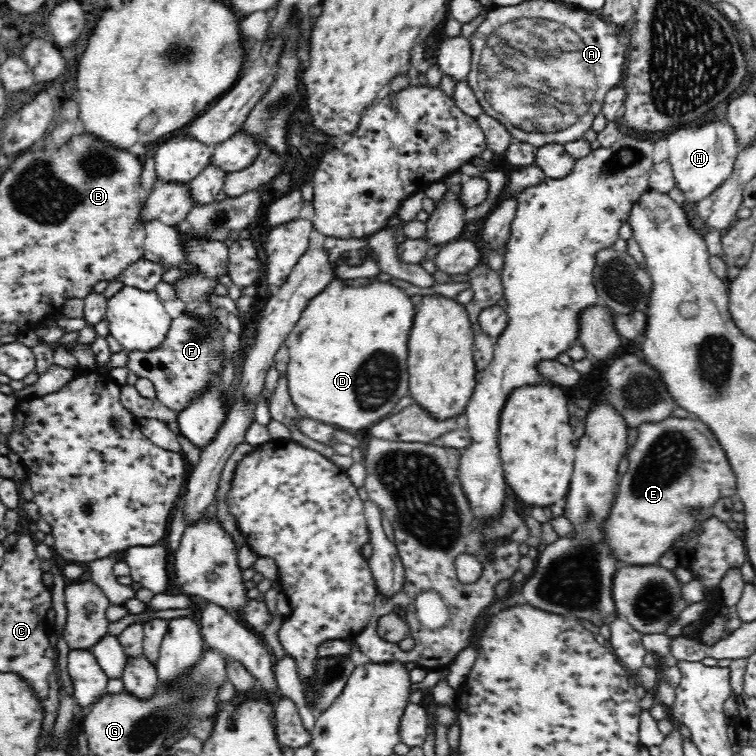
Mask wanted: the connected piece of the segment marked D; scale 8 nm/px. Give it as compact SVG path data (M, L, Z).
M335 278L310 299L283 345L288 349L287 385L302 417L335 425L344 431L368 429L390 416L396 402L410 396L408 390L408 336L415 305L404 289L379 280Z

